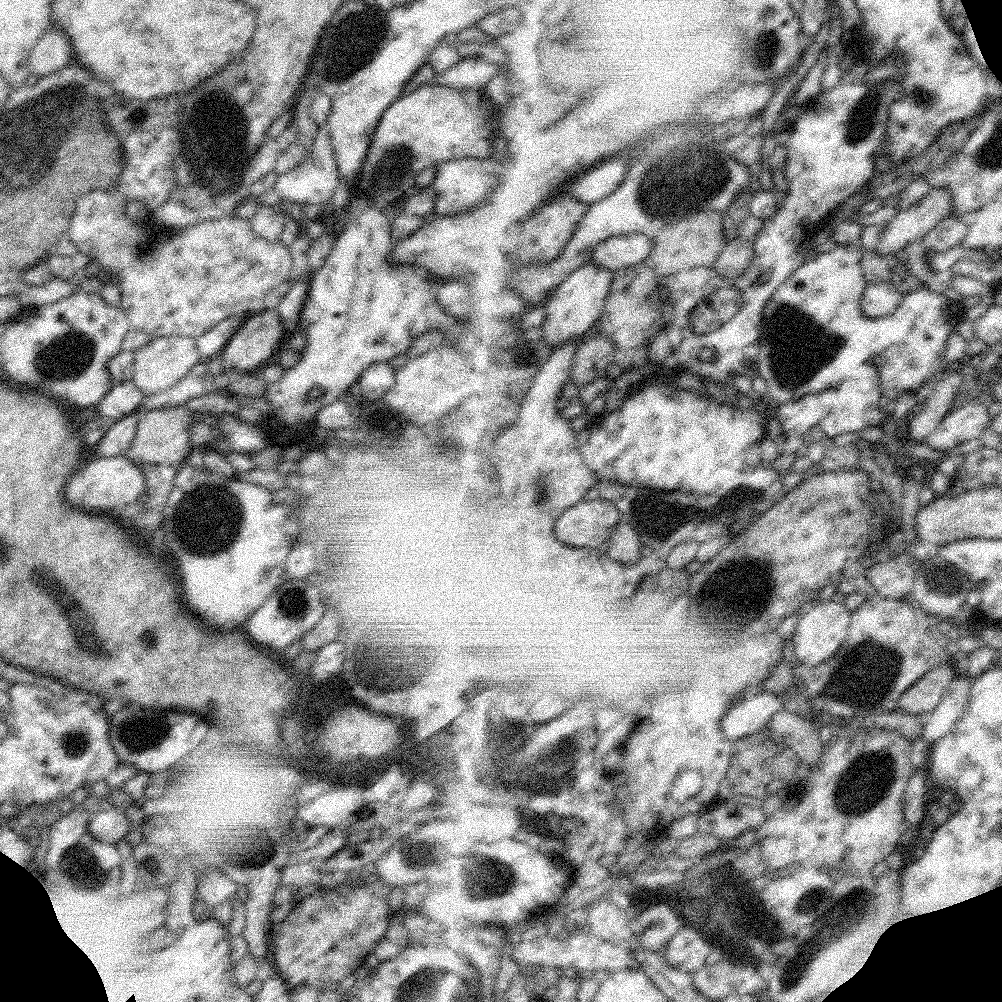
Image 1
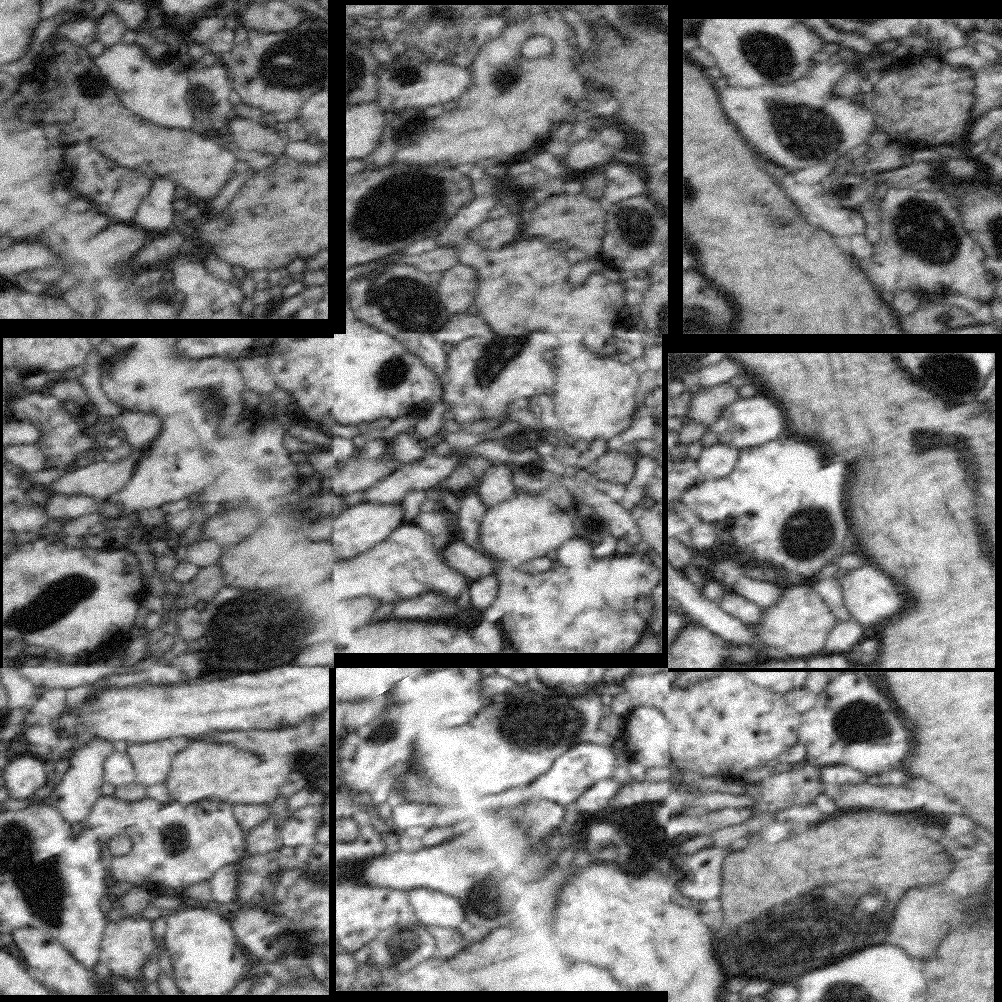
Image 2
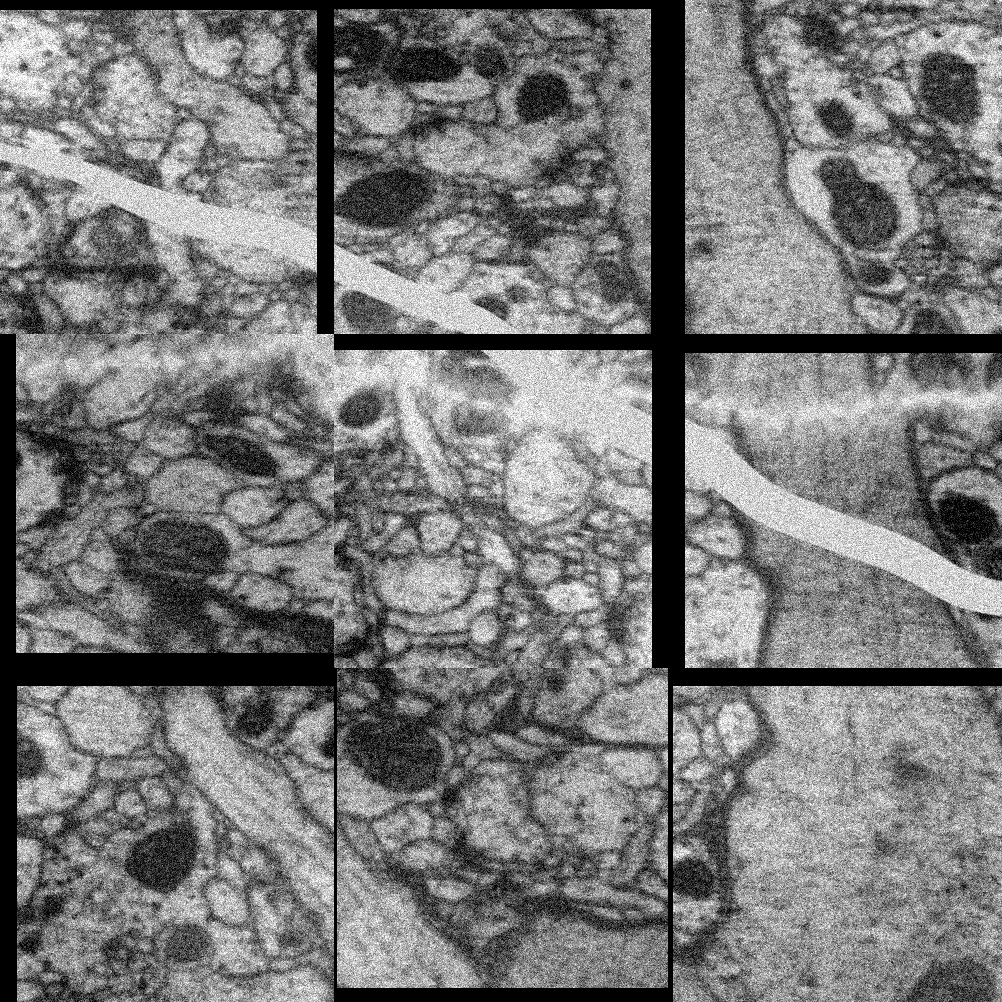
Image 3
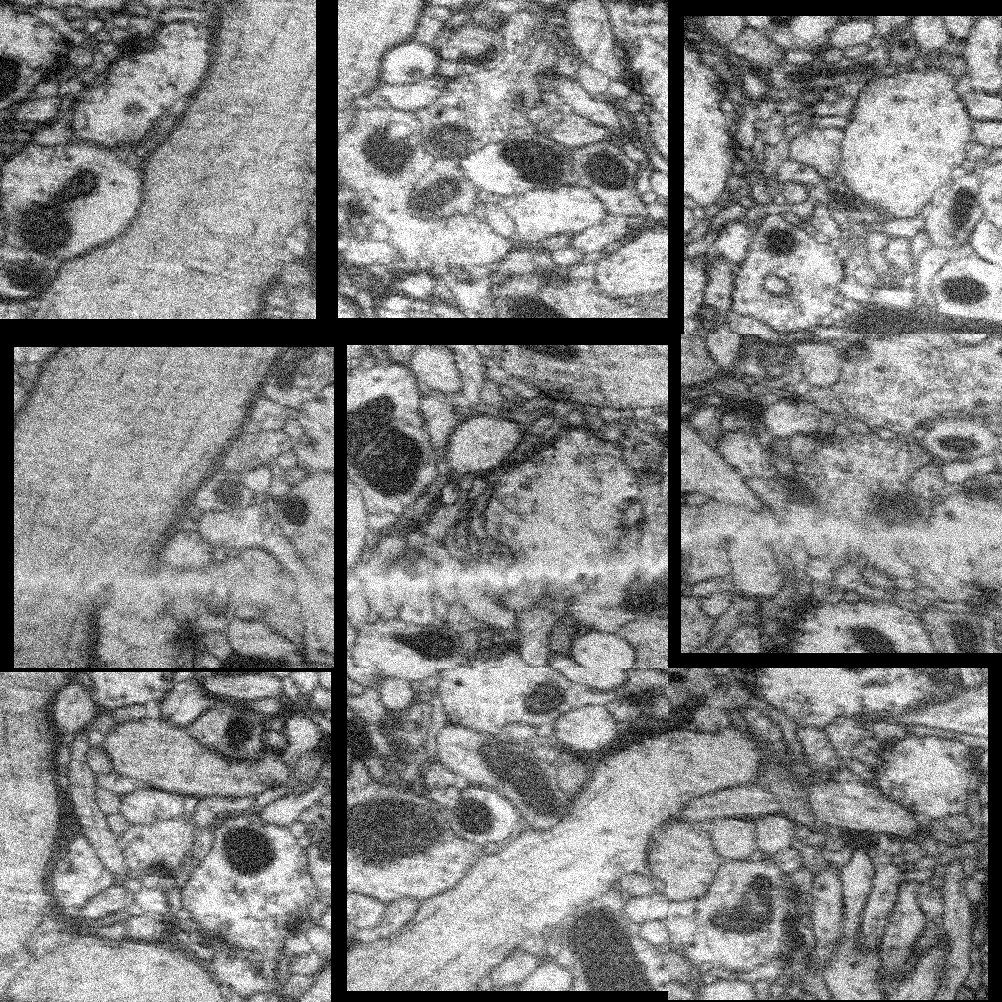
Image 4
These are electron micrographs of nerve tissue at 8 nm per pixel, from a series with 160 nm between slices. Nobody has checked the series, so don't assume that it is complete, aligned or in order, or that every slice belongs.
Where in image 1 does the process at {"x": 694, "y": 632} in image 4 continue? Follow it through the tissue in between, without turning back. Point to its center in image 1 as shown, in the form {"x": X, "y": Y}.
{"x": 697, "y": 240}

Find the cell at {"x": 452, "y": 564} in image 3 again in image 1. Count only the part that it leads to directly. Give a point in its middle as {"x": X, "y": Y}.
{"x": 428, "y": 388}

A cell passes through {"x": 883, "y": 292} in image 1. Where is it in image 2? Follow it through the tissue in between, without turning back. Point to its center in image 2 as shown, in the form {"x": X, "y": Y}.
{"x": 139, "y": 429}

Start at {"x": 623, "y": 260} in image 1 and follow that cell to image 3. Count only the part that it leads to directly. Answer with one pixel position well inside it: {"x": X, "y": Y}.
{"x": 248, "y": 506}

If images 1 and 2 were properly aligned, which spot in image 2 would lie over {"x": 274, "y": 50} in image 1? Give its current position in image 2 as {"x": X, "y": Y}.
{"x": 564, "y": 891}

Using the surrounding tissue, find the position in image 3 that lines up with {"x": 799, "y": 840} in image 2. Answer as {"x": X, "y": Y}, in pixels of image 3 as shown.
{"x": 607, "y": 946}

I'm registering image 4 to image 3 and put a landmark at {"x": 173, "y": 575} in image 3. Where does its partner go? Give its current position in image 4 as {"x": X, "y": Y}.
{"x": 657, "y": 725}

